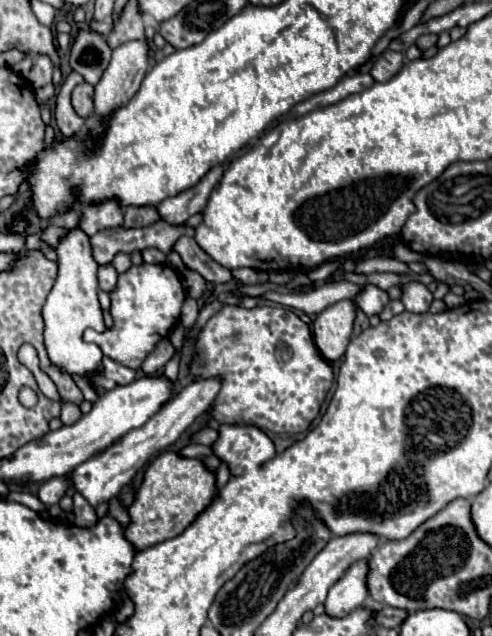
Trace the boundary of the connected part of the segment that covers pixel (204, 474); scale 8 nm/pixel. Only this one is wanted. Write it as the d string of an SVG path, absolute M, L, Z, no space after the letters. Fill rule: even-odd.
M178 452L160 454L144 472L144 482L136 490L134 504L128 508L132 524L126 538L136 550L144 550L182 534L216 498L216 472L206 468L200 458L184 458Z

